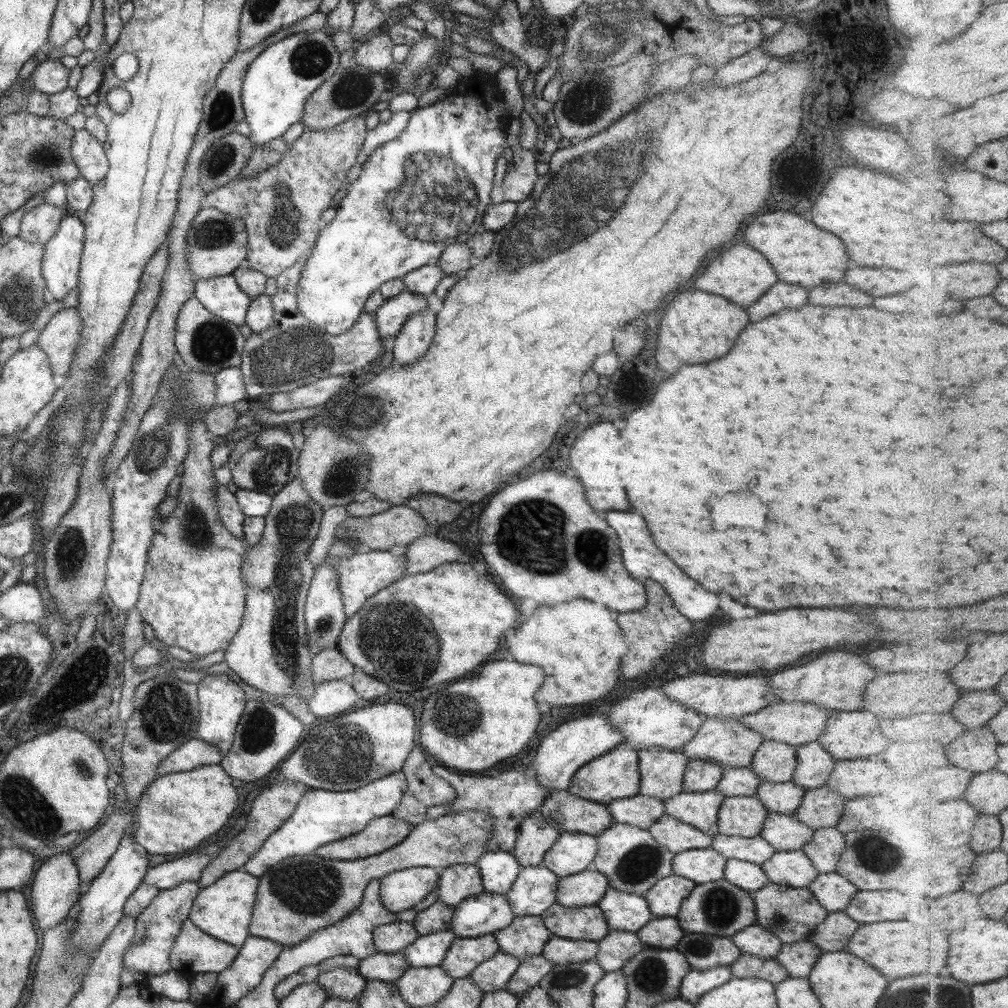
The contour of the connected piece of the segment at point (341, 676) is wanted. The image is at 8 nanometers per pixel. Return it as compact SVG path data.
M321 650L312 655L310 680L319 685L331 680L348 680L353 665L337 650Z

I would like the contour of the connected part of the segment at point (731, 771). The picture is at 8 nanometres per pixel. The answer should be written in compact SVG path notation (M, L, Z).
M749 767L725 768L714 789L724 797L753 797L760 782Z

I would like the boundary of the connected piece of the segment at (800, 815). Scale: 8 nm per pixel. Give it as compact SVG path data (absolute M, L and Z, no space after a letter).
M827 785L804 791L801 802L793 812L795 819L810 830L835 827L841 816L845 799Z

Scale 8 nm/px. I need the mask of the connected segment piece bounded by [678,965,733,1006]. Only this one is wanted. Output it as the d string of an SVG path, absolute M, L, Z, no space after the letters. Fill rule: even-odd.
M730 965L711 967L711 969L705 970L690 969L681 981L678 998L685 999L695 1006L696 1000L701 995L725 984L732 977Z

